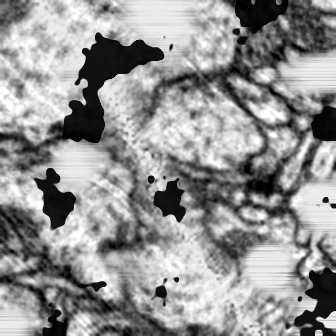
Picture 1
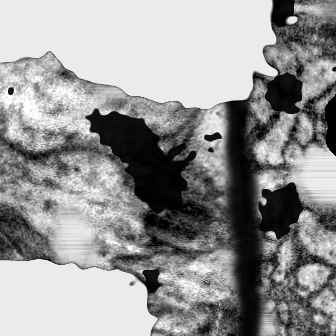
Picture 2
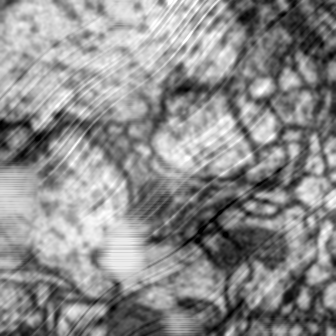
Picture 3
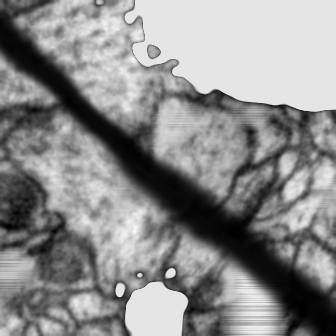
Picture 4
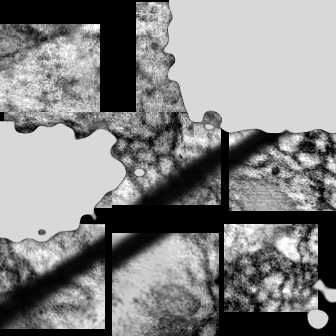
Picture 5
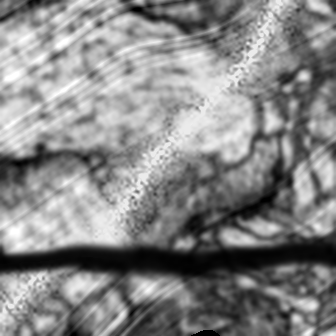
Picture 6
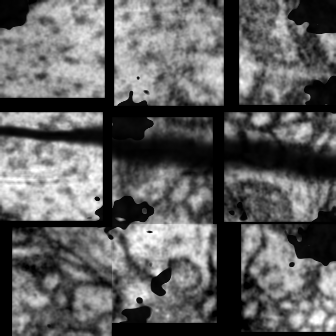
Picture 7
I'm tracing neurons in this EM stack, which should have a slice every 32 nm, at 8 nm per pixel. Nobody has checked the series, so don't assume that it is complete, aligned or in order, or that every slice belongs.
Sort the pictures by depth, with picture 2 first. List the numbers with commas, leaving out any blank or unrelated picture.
2, 1, 3, 7, 5, 6, 4

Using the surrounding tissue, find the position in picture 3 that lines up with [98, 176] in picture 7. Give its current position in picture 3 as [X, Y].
[109, 212]

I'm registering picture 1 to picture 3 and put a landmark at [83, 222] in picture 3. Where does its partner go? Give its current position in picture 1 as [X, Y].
[92, 209]

